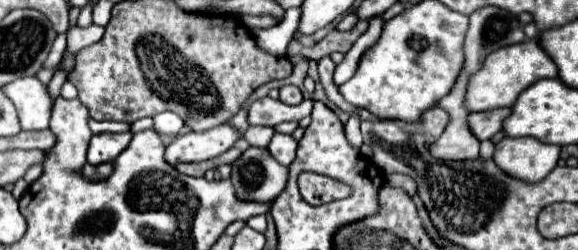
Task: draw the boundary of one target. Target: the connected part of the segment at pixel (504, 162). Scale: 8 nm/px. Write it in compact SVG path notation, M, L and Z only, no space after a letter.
M503 138L493 160L511 178L537 184L557 166L559 146L543 146L535 138Z

